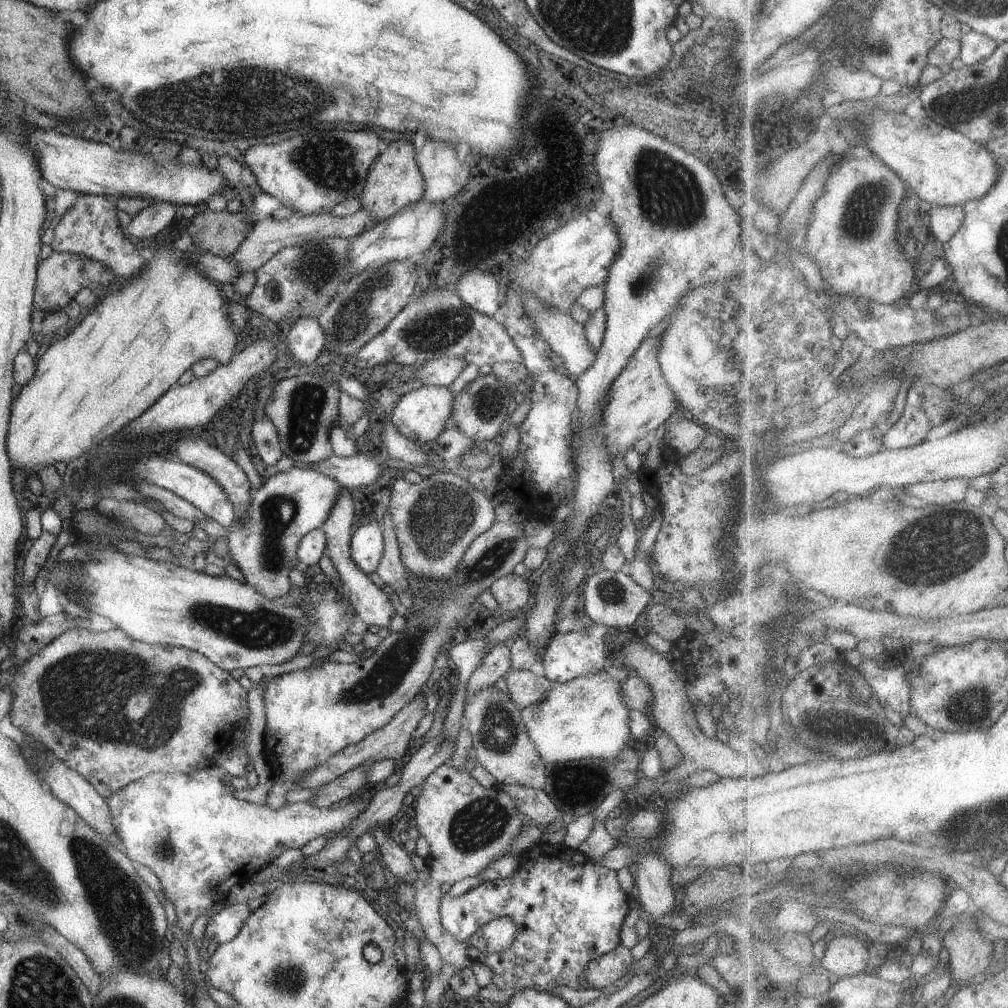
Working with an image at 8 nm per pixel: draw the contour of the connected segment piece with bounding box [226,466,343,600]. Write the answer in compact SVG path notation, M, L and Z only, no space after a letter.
M292 466L286 472L267 478L260 488L255 489L248 518L231 524L226 537L231 553L229 558L241 571L245 582L268 600L288 594L291 590L289 573L291 569L301 568L298 560L300 540L311 530L321 528L338 502L342 488L334 478L312 468Z

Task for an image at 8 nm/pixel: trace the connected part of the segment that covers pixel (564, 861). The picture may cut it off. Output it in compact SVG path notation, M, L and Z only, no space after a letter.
M541 842L534 844L532 851L529 852L526 850L520 857L520 866L517 872L510 878L497 878L494 881L486 881L483 882L480 886L475 887L472 890L462 894L461 896L453 897L449 896L448 893L445 893L443 897L439 897L440 903L440 916L441 916L441 924L444 927L446 932L450 933L456 940L467 943L470 940L470 936L478 930L480 926L490 922L494 919L499 918L510 918L514 924L516 924L516 930L518 930L518 934L516 934L516 938L514 938L514 944L508 948L508 950L504 950L504 952L496 952L486 954L480 952L474 946L467 947L467 953L469 958L474 962L482 962L490 968L493 977L492 982L490 983L490 987L496 990L508 990L512 993L516 991L520 991L522 989L532 989L540 992L547 992L548 994L558 995L560 997L560 988L562 986L567 986L574 990L584 990L586 989L586 982L584 982L584 972L586 972L586 966L592 962L592 960L596 960L596 958L600 958L600 956L604 956L604 954L608 954L608 952L612 952L618 945L620 945L620 930L622 925L624 924L626 915L630 910L629 900L631 896L627 895L627 893L620 888L620 882L618 882L618 878L616 878L616 873L609 868L606 868L598 863L592 863L587 858L578 857L578 852L571 850L570 848L564 848L561 844L551 845L548 842Z

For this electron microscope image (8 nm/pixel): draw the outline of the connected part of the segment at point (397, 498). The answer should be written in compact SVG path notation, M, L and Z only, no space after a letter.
M437 472L422 479L419 484L412 484L403 477L393 480L388 504L393 526L398 539L404 566L414 576L435 578L438 582L450 576L458 577L456 568L470 544L486 532L495 523L495 506L492 498L484 492L478 492L473 484L462 480L456 474Z

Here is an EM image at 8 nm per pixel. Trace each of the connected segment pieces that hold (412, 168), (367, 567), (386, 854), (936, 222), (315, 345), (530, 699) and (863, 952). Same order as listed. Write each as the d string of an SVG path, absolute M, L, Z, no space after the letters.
M404 138L388 143L387 149L374 160L367 174L366 184L362 190L362 208L370 212L377 222L386 220L400 212L402 208L414 204L422 198L425 182L414 152L413 140Z
M382 523L365 524L353 531L349 551L352 560L364 574L368 575L378 570L384 552L382 532Z
M375 826L370 830L372 832L378 850L383 858L383 863L390 869L390 872L404 880L408 884L419 885L418 874L416 868L412 864L410 853L403 847L398 845L392 838L384 833L382 826Z
M964 205L960 206L933 206L932 228L938 236L940 244L950 242L966 222L967 214Z
M304 317L294 321L287 340L288 354L298 364L298 371L303 364L307 364L309 370L315 369L316 360L326 346L326 332L318 319Z
M509 670L505 678L509 697L520 710L544 700L545 694L555 684L544 676L536 676L530 670Z
M836 936L828 945L823 968L836 979L865 973L873 954L873 950L868 948L868 944L857 937Z

